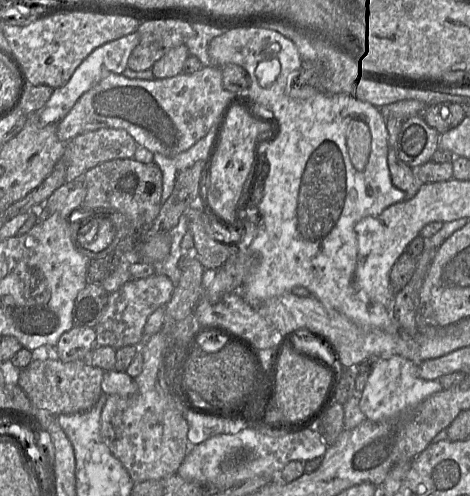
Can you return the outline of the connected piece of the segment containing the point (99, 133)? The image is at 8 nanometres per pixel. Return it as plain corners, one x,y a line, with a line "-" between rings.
101,128
79,134
66,143
62,157
66,162
66,182
83,175
96,165
116,159
132,159
138,148
134,138
123,129

